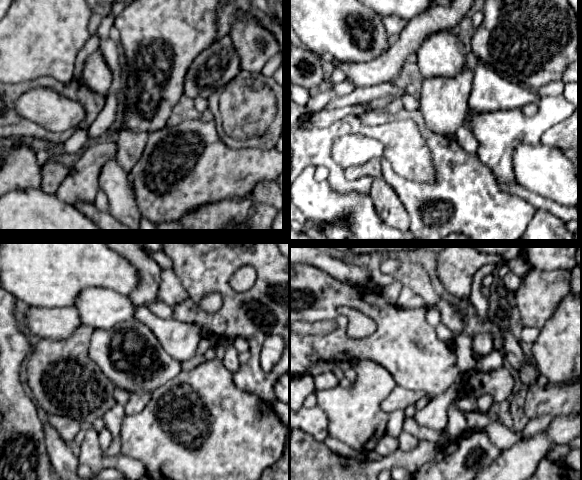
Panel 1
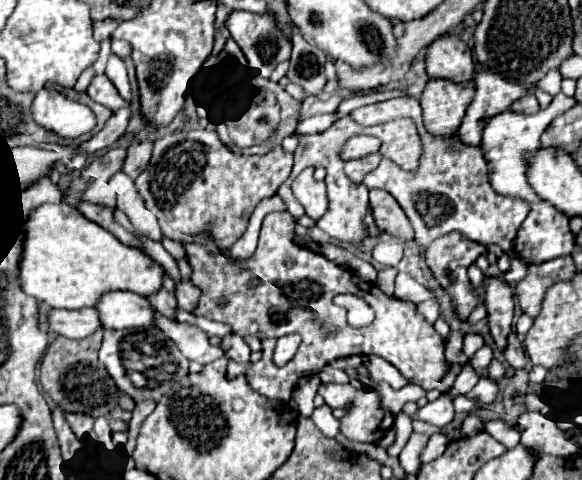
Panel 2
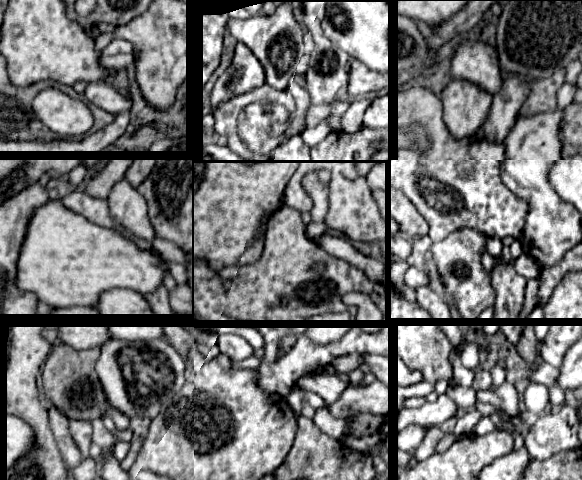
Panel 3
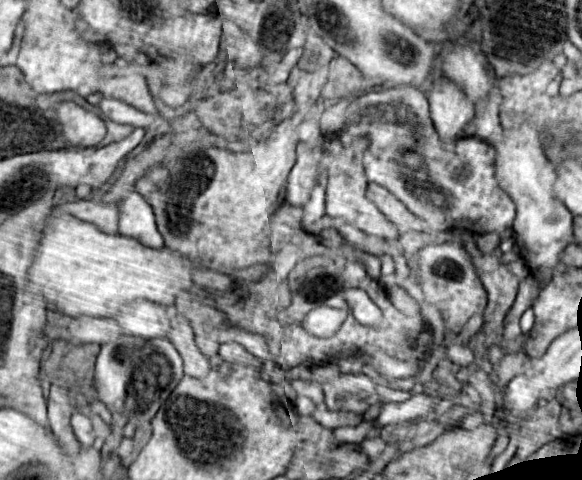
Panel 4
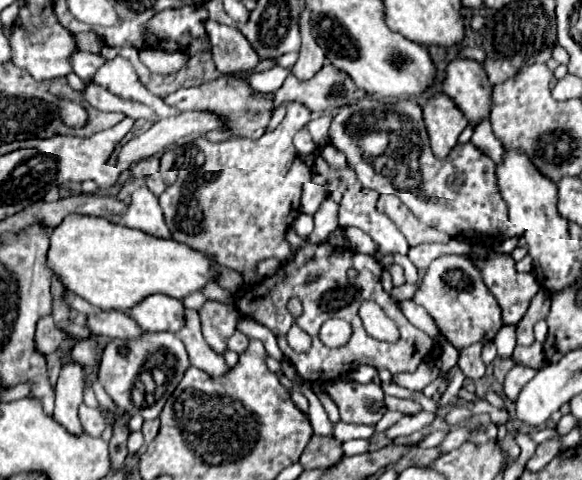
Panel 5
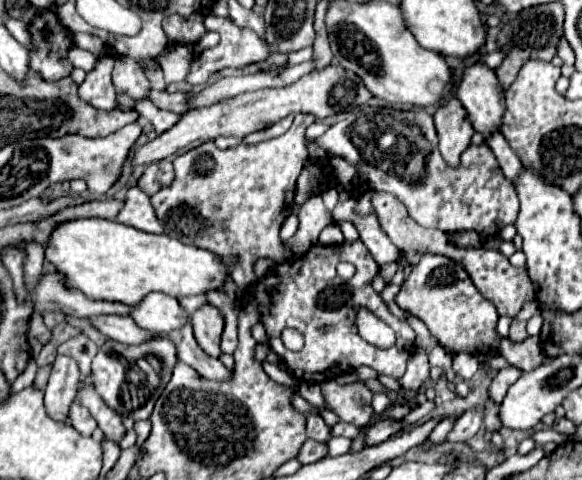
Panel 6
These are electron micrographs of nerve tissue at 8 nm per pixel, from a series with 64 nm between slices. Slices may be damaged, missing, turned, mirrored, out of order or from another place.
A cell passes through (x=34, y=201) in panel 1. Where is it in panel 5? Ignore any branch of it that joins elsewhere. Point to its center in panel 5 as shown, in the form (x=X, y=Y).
(x=109, y=265)

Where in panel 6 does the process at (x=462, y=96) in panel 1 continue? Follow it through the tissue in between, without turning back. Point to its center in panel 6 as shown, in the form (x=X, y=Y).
(x=455, y=133)

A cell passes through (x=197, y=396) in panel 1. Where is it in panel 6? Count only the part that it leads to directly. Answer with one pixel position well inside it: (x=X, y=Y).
(x=215, y=440)

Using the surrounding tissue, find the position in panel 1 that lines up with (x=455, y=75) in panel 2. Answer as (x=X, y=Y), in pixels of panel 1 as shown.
(x=455, y=77)

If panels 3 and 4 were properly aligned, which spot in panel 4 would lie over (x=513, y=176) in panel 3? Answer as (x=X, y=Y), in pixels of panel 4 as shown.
(x=505, y=176)

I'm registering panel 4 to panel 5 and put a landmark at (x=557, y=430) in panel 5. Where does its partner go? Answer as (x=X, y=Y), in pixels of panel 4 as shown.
(x=546, y=419)

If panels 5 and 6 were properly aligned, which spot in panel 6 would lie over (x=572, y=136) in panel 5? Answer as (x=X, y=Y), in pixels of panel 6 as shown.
(x=581, y=138)

